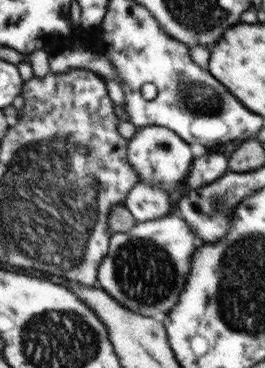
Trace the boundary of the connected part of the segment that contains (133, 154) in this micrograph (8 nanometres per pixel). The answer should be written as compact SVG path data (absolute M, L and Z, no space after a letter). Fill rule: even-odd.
M144 126L138 128L128 144L129 164L139 173L140 183L162 186L168 193L186 181L194 157L190 144L176 135L171 129L162 126Z

